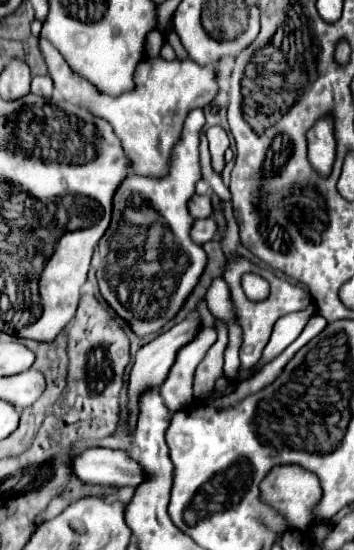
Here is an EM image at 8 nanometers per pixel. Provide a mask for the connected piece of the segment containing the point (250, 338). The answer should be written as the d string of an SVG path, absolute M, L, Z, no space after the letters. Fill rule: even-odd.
M236 254L232 260L226 262L222 278L230 286L232 306L236 306L236 320L240 322L240 326L244 330L244 338L242 338L242 346L240 346L240 362L242 362L242 368L248 370L248 368L252 368L260 360L262 348L266 346L266 342L268 342L268 338L272 334L274 322L280 316L284 316L284 314L290 314L290 312L296 312L296 310L304 310L308 306L308 302L310 302L310 296L306 296L306 292L300 286L294 286L294 284L290 284L286 280L280 280L270 270L264 270L264 268L256 266L254 262L250 262L246 256L240 256L240 254ZM244 272L256 272L256 274L260 274L262 278L266 278L270 282L270 294L268 294L266 300L252 302L252 300L246 298L246 294L242 292L242 286L240 286L240 276Z

